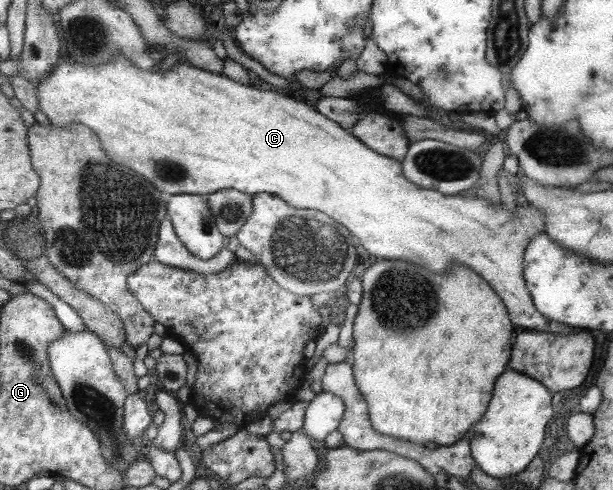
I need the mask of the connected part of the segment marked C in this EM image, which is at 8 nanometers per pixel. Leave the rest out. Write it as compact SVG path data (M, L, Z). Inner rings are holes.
M63 53L59 55L56 66L52 68L52 72L48 72L42 80L38 80L35 84L38 105L40 111L46 115L49 123L55 128L64 128L70 124L78 123L86 126L102 143L105 153L117 163L129 166L138 175L146 177L146 181L152 184L154 189L158 189L160 193L170 195L182 194L198 194L206 196L221 189L235 189L240 193L250 194L270 193L276 197L280 197L282 201L296 206L298 209L318 209L320 213L326 213L328 217L334 217L340 225L345 226L354 237L358 237L359 245L362 245L370 255L380 257L380 259L404 259L410 263L418 263L424 265L428 271L432 273L444 273L444 269L452 263L462 263L470 269L474 269L474 273L482 275L490 285L494 285L494 289L498 289L498 297L502 297L502 301L506 301L506 309L511 311L514 325L518 325L520 331L542 332L552 334L570 334L573 331L582 331L582 329L572 329L560 322L551 321L537 313L533 299L526 289L523 258L526 247L529 247L530 240L540 232L546 231L546 215L542 211L536 209L532 203L527 201L526 206L520 206L515 203L514 209L510 213L506 213L506 209L502 207L502 201L497 205L490 205L490 202L480 197L466 197L460 195L442 195L434 189L422 189L414 183L410 183L404 175L402 175L401 162L394 158L384 157L375 150L371 150L369 146L354 135L346 135L346 131L342 131L342 127L335 121L326 119L325 114L314 111L314 107L306 107L304 103L290 99L290 95L278 95L278 92L268 90L258 90L252 86L243 85L233 81L222 74L210 73L209 70L198 69L197 66L187 64L180 59L166 59L161 57L161 62L154 70L141 70L134 65L129 58L117 55L112 57L105 63L95 66L85 66L77 62L70 61L64 57Z

